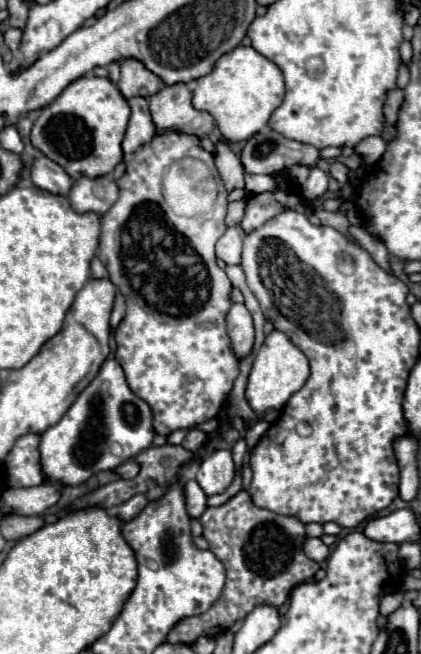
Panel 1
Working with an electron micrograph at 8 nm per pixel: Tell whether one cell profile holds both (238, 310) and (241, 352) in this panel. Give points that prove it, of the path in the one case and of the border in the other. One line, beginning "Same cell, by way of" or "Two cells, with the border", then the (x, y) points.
Same cell, by way of (245, 344)

